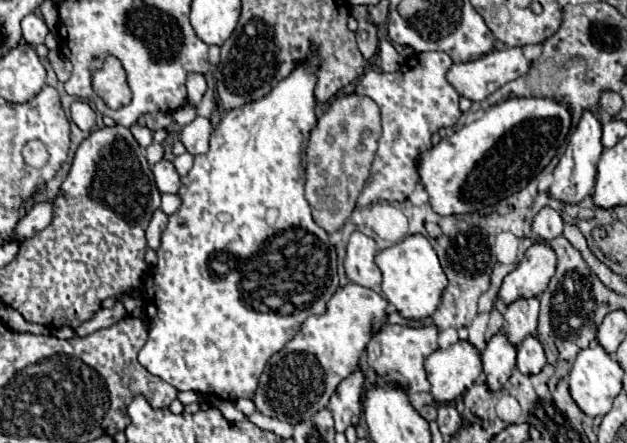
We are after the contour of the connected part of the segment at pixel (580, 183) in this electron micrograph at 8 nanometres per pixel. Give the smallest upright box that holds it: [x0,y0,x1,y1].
[550,110,604,204]

